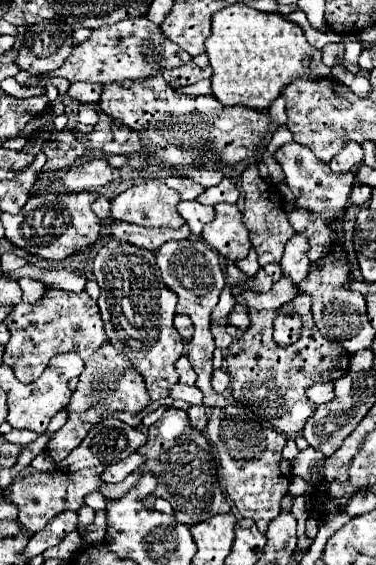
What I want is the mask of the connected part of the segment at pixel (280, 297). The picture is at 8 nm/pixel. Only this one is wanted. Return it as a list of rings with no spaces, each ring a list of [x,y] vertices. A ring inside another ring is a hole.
[[[282,277],[280,281],[276,281],[272,285],[270,291],[266,291],[266,293],[244,291],[242,299],[244,299],[248,311],[252,311],[252,309],[260,311],[260,309],[280,309],[284,303],[290,303],[296,295],[298,295],[298,289],[292,285],[292,281]]]

